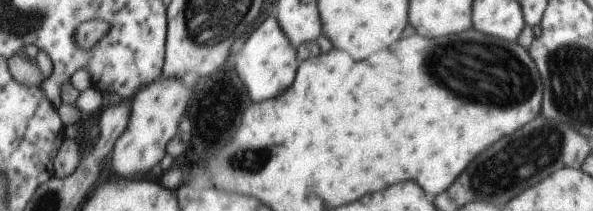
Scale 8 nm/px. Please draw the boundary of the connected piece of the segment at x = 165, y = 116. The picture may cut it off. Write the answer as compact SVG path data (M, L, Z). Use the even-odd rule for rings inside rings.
M159 79L154 84L144 88L131 102L132 115L128 129L119 137L115 148L111 151L113 171L125 180L137 180L139 177L155 176L158 165L167 155L167 141L173 139L177 131L179 117L187 105L189 89L185 89L179 80Z

